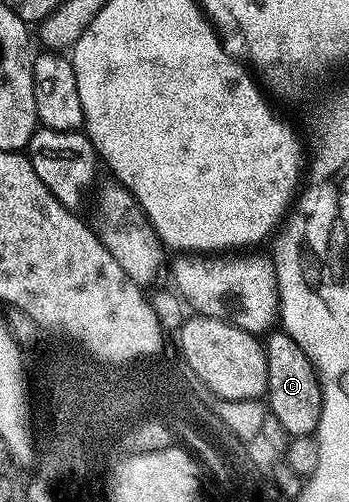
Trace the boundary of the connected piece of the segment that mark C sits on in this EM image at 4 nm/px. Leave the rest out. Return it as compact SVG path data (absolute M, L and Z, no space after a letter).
M275 329L266 336L267 389L265 403L270 414L275 415L288 436L307 437L319 426L323 408L323 390L319 384L319 374L311 358L282 329Z

